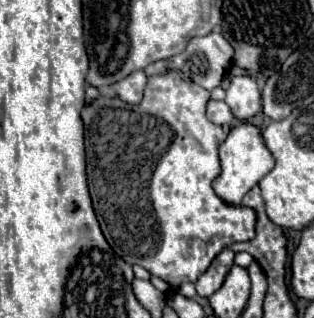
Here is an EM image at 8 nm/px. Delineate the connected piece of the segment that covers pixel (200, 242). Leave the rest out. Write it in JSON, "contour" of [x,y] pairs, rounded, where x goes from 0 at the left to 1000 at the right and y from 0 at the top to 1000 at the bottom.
{"contour":[[[545,217],[468,248],[443,330],[322,299],[258,349],[277,418],[271,481],[283,601],[341,764],[392,821],[462,840],[481,865],[513,871],[557,909],[589,884],[621,890],[717,777],[812,745],[818,670],[799,651],[729,645],[678,601],[678,569],[697,557],[704,531],[691,469],[723,425],[697,393],[659,374],[659,318],[659,280],[583,248],[570,223]]]}

